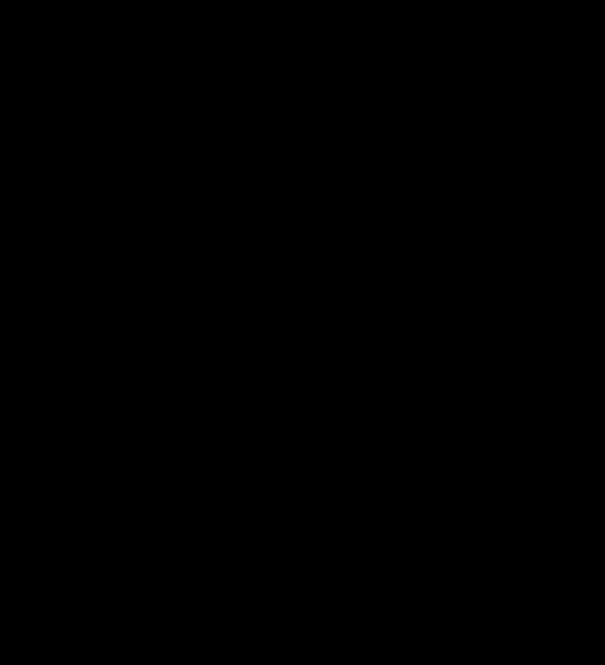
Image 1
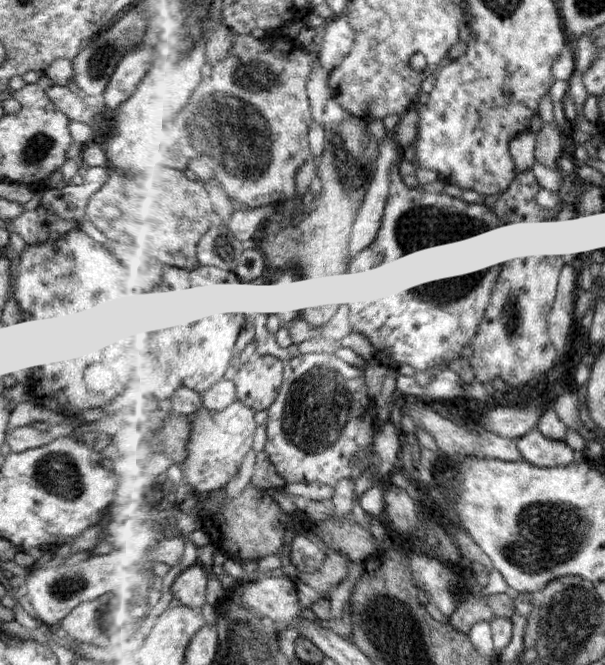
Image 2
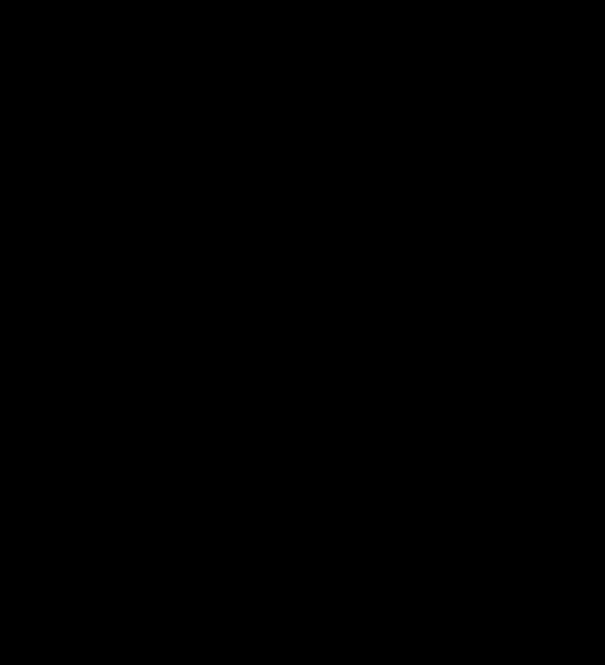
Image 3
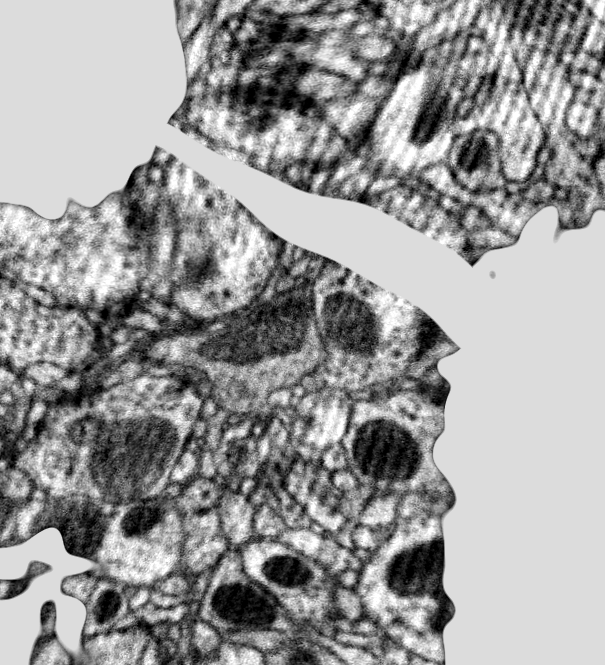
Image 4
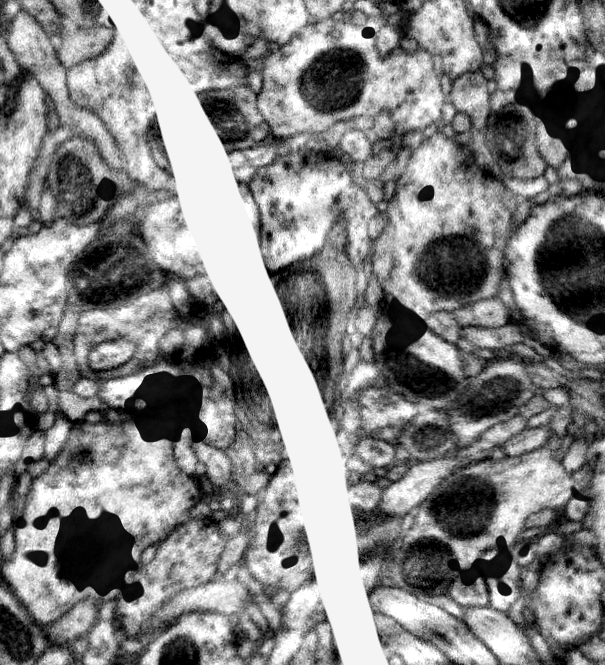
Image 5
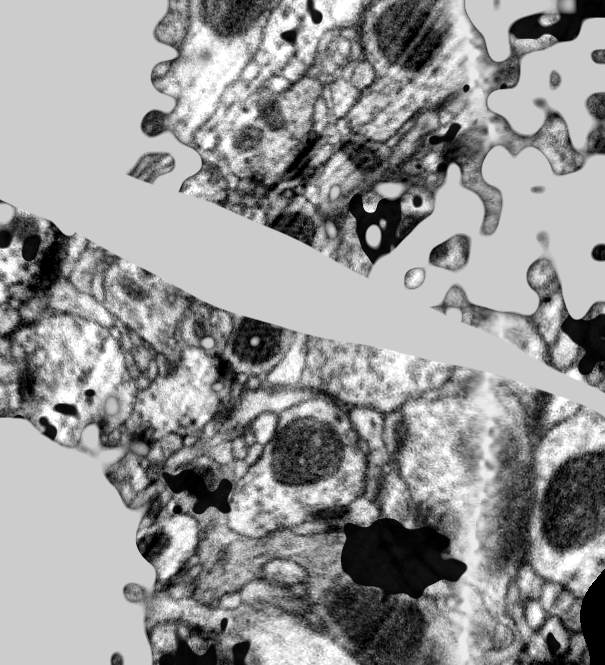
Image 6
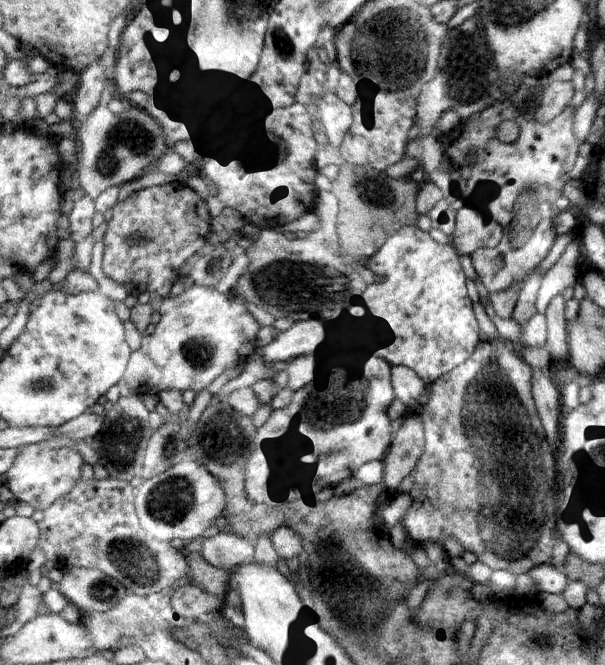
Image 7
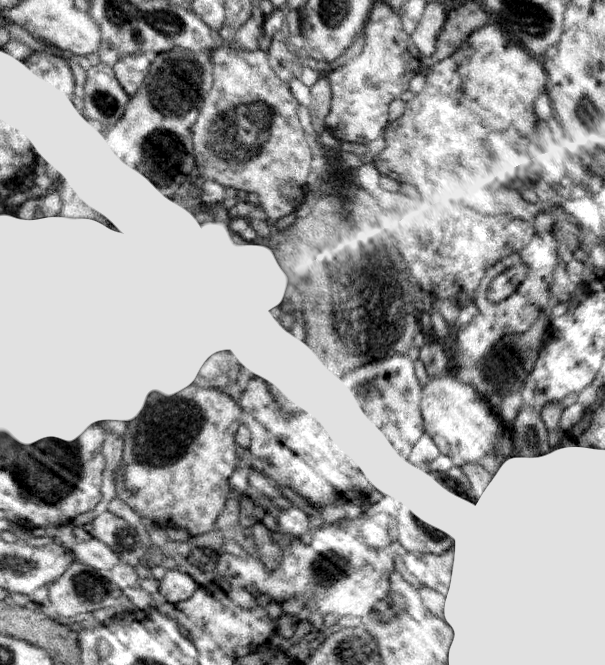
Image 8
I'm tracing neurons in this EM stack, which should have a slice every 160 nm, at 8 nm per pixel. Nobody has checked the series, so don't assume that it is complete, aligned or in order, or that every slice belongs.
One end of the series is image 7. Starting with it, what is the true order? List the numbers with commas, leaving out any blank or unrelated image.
7, 6, 2, 4, 8, 5

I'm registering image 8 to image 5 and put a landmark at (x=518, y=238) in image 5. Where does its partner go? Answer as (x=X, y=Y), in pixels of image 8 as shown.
(x=97, y=479)

